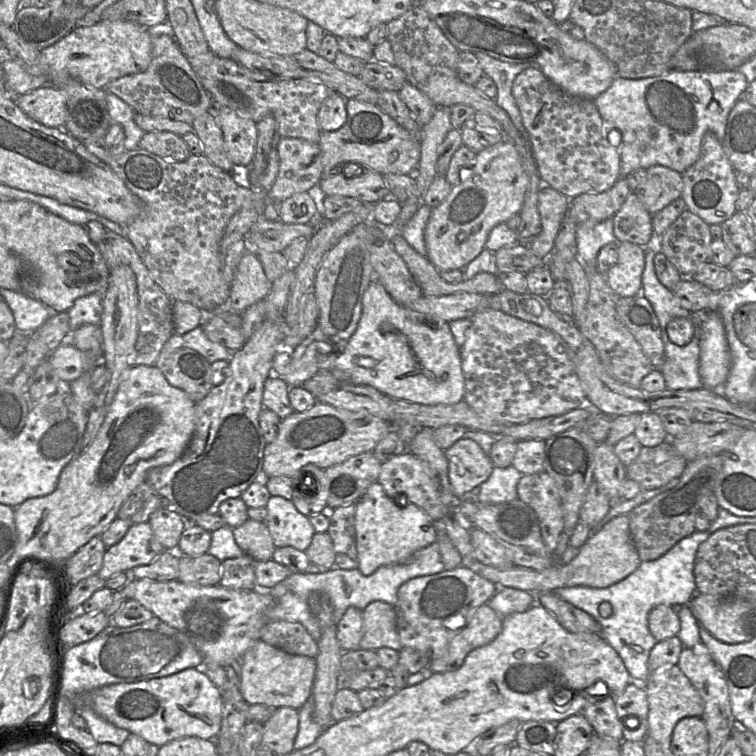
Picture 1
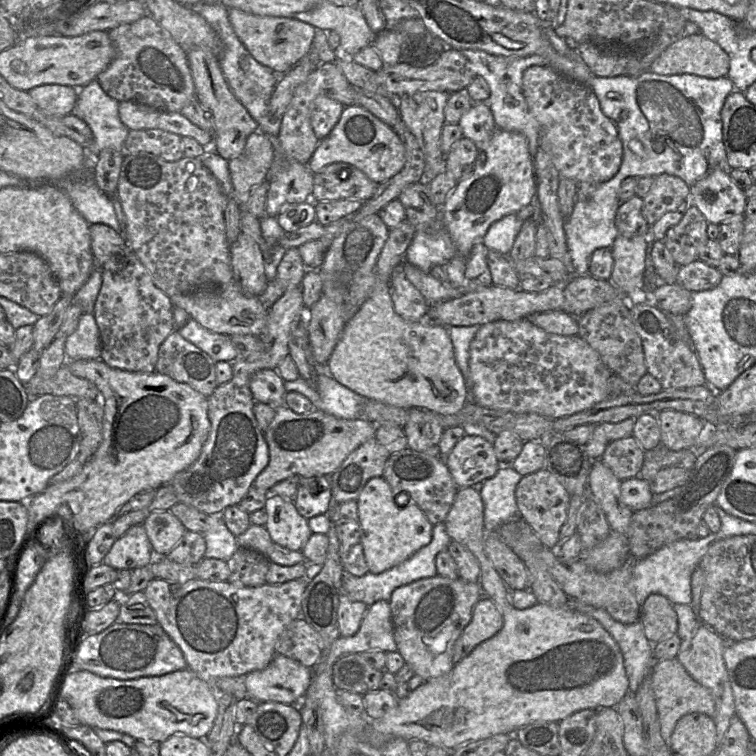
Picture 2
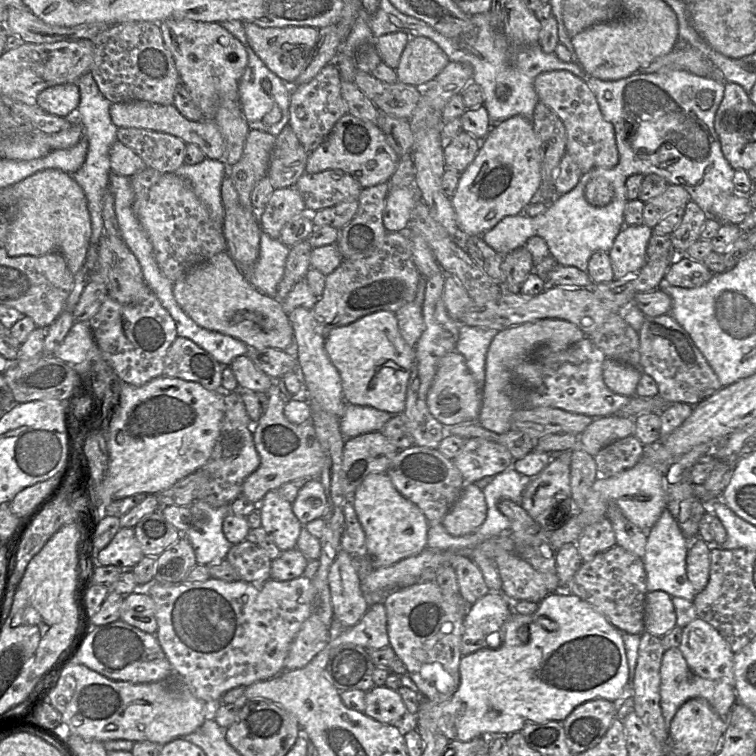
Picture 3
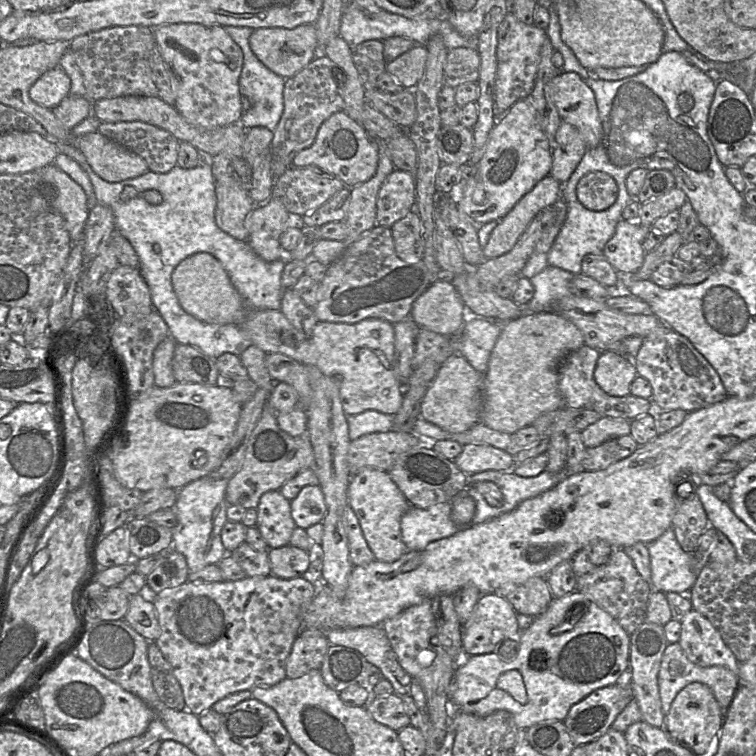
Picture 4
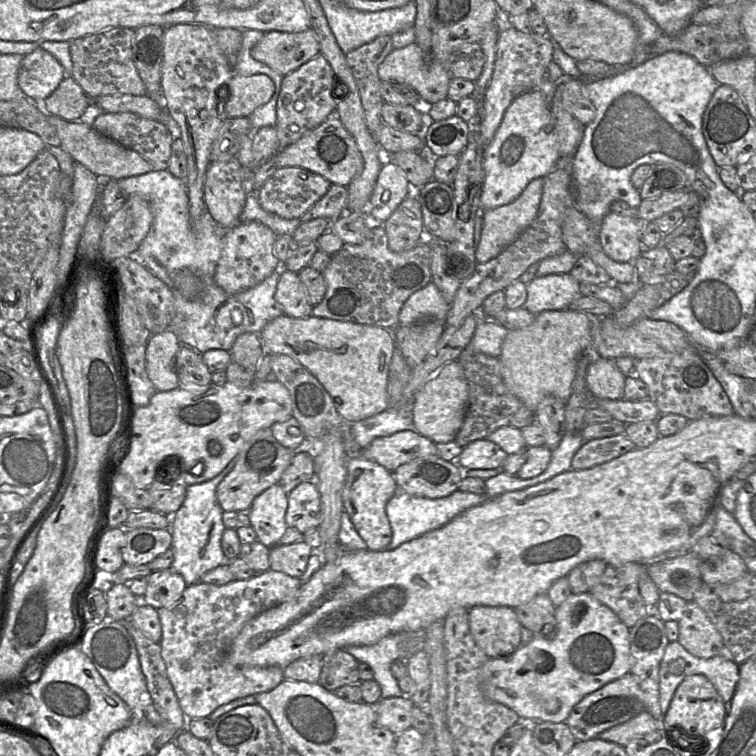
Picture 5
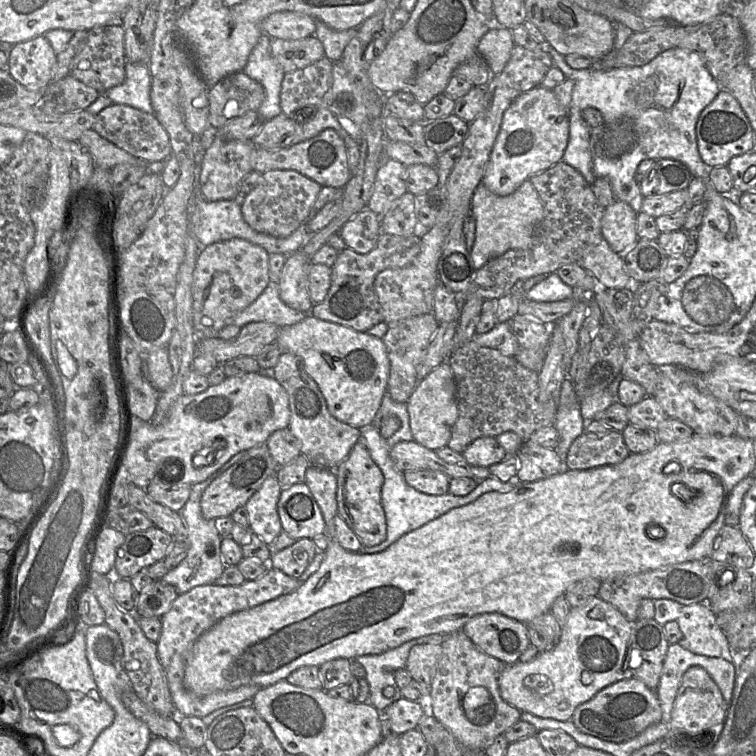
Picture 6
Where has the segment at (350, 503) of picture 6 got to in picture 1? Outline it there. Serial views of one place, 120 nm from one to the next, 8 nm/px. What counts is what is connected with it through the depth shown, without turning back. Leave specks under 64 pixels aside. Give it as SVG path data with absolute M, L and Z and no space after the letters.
M378 481L367 488L355 505L358 570L365 576L373 574L381 566L405 563L417 550L437 540L434 521L413 503L398 507Z

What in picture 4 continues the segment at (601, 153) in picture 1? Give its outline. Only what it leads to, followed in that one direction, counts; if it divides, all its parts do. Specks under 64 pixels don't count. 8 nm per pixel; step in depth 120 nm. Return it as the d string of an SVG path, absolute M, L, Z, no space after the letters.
M560 72L550 82L550 95L561 119L573 125L587 149L595 148L603 137L595 95L576 72Z

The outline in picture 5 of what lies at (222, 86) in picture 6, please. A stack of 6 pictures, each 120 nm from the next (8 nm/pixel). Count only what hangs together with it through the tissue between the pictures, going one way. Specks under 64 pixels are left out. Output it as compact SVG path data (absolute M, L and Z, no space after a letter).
M234 74L228 81L229 98L223 104L224 118L248 117L273 96L275 86L266 75L241 76Z

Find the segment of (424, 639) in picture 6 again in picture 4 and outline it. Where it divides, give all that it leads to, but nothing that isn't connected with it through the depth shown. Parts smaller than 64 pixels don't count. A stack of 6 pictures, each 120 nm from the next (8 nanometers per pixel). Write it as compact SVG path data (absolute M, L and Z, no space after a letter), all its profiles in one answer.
M382 625L331 629L326 631L326 636L331 645L354 649L370 664L379 668L383 678L392 684L395 694L399 696L409 694L409 686L400 684L385 663L385 655L391 646Z

